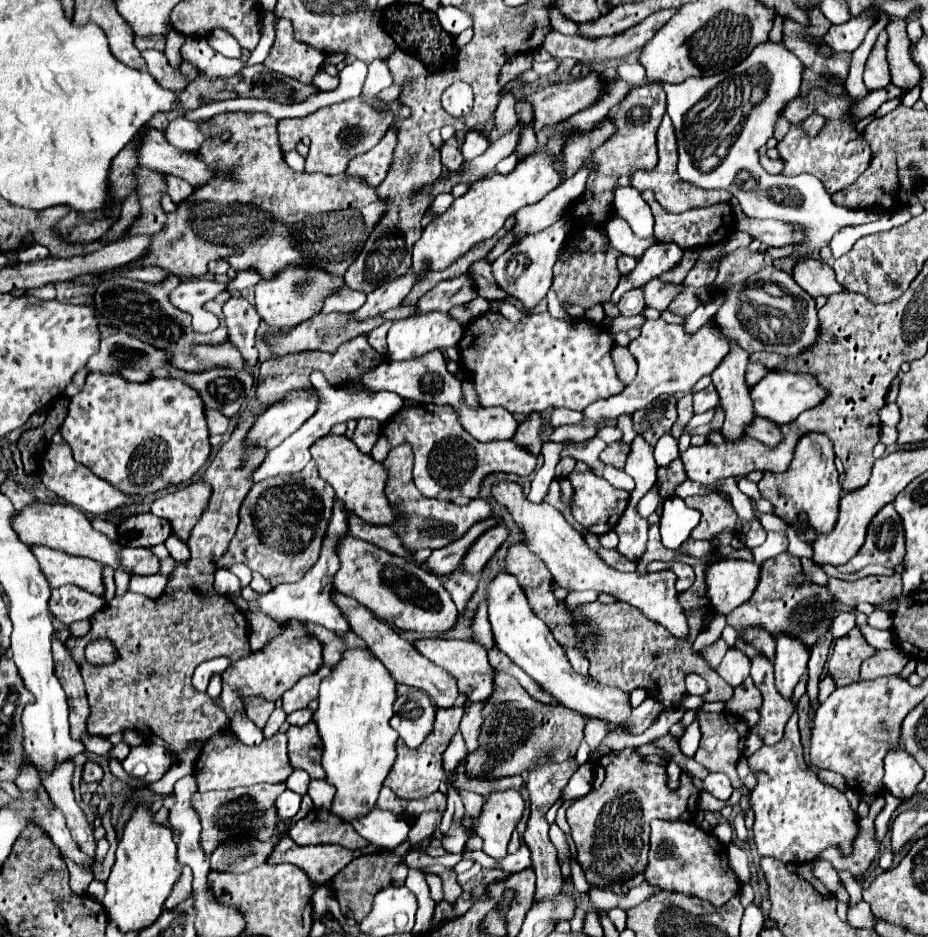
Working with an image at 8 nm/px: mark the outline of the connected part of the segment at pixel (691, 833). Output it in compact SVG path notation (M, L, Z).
M657 819L651 823L651 851L645 877L651 885L707 899L715 907L727 903L741 889L739 879L729 869L725 845L721 845L711 833L705 833L687 821Z

